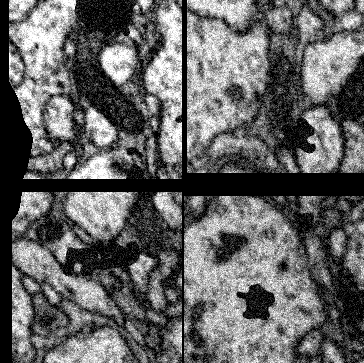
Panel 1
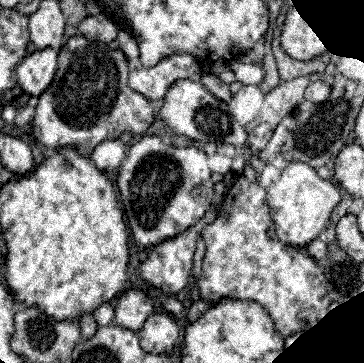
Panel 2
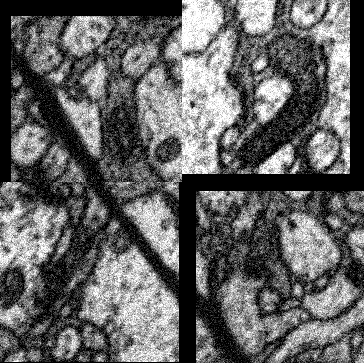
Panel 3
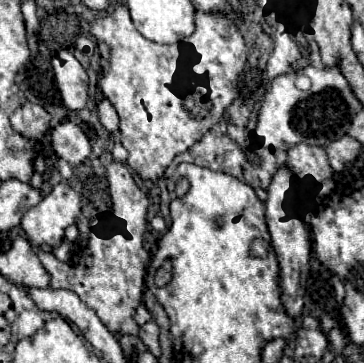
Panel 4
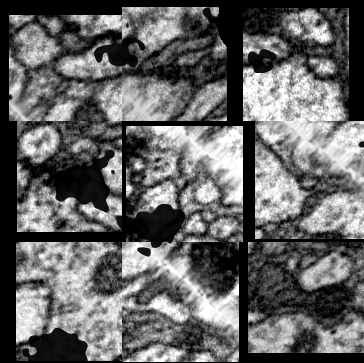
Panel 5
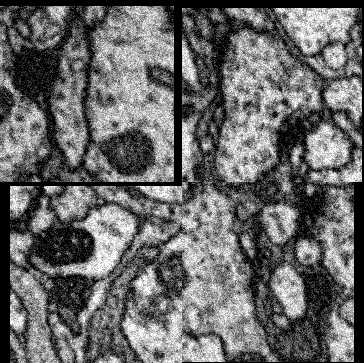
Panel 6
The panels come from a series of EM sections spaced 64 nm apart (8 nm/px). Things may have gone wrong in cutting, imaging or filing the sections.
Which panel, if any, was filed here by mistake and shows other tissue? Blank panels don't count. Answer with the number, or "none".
2

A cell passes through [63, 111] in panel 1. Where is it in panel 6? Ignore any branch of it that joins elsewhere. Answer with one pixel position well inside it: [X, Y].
[307, 251]

